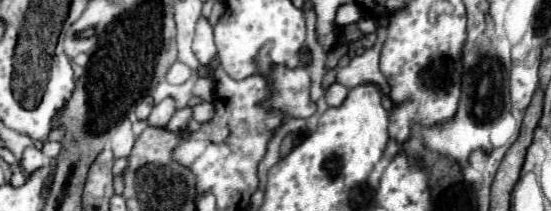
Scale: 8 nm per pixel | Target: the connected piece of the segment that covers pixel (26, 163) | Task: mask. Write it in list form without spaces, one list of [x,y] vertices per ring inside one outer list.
[[[29,147],[25,153],[23,153],[23,159],[21,159],[21,165],[27,173],[35,173],[39,167],[45,167],[49,161],[43,157],[43,153],[35,147]]]

